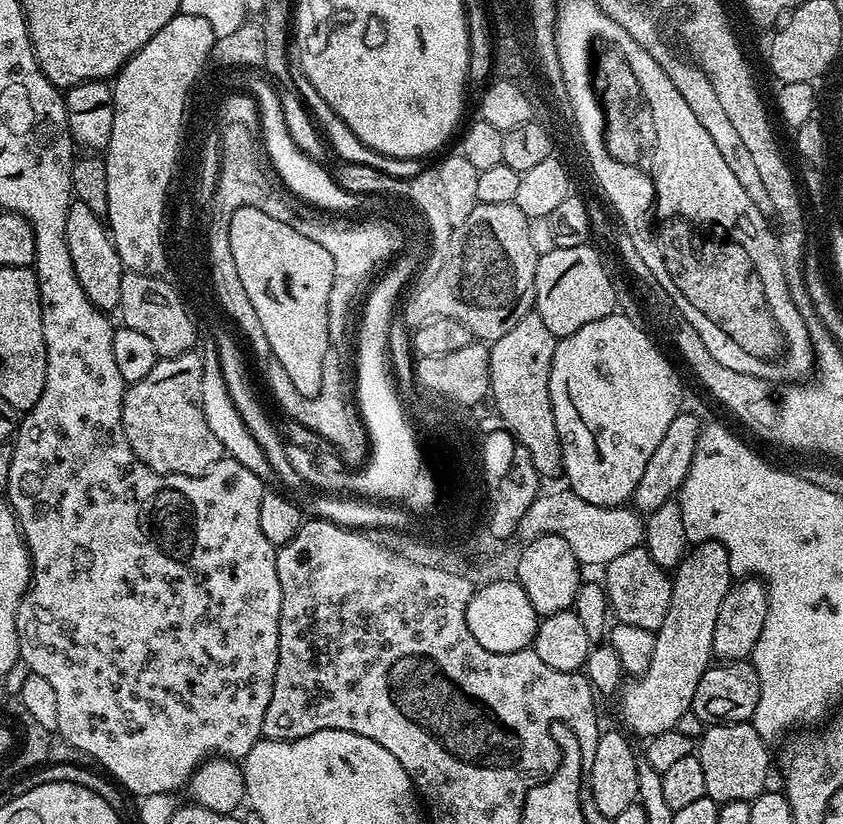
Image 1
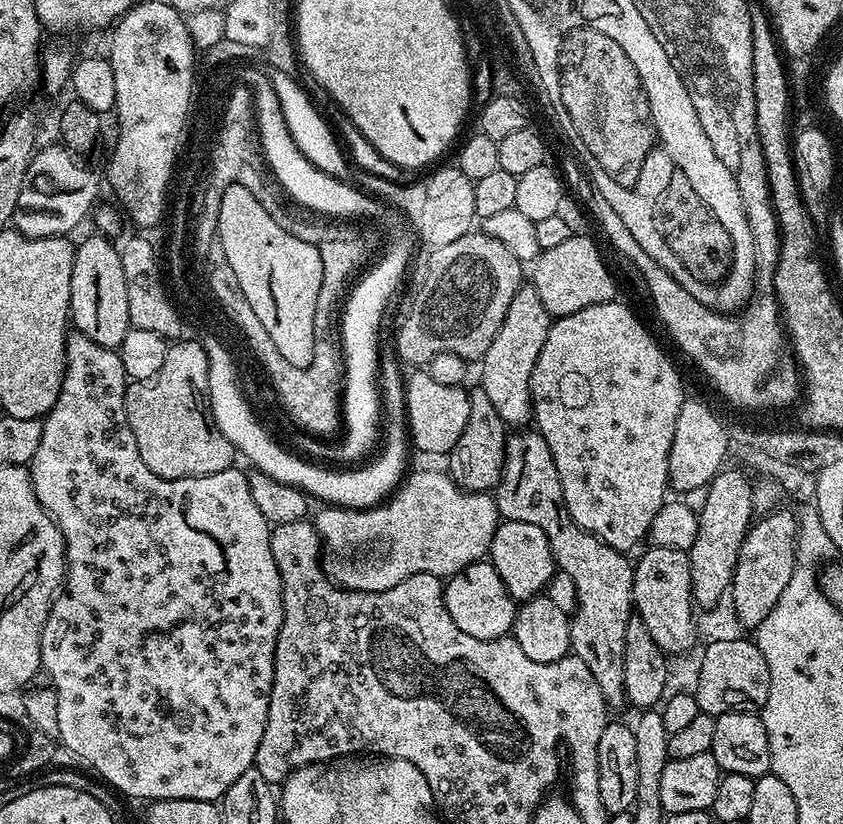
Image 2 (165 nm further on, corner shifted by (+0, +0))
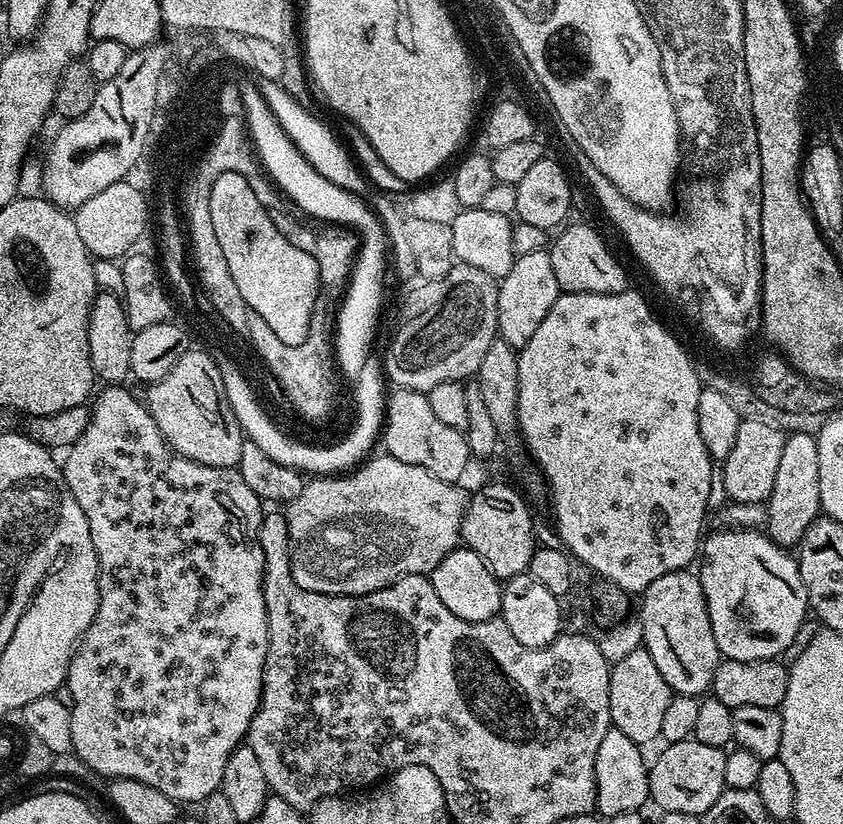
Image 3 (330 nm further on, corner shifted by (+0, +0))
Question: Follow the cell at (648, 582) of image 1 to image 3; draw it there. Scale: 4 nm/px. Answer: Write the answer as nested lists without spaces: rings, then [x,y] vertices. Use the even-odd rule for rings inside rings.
[[[641,646],[630,650],[626,658],[615,661],[611,665],[610,674],[610,718],[612,727],[622,730],[626,738],[630,738],[635,744],[647,746],[651,740],[660,740],[662,730],[662,717],[666,706],[670,706],[673,698],[673,690],[662,678],[658,666],[654,666],[654,658]]]

